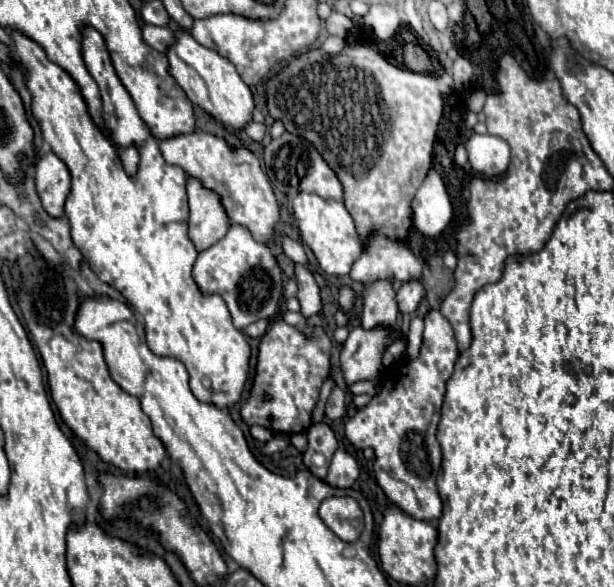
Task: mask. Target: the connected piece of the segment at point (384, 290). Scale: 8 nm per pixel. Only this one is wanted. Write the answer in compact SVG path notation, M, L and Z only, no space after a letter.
M375 281L373 285L365 287L363 295L363 315L361 325L363 329L395 329L397 325L397 303L395 303L395 291L389 281Z

